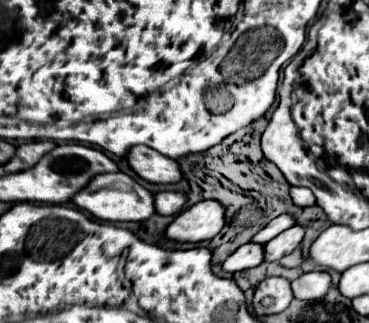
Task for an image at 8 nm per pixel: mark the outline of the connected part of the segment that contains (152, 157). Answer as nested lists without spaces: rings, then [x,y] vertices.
[[[135,146],[125,156],[129,168],[151,184],[175,184],[181,178],[179,164],[147,146]]]

